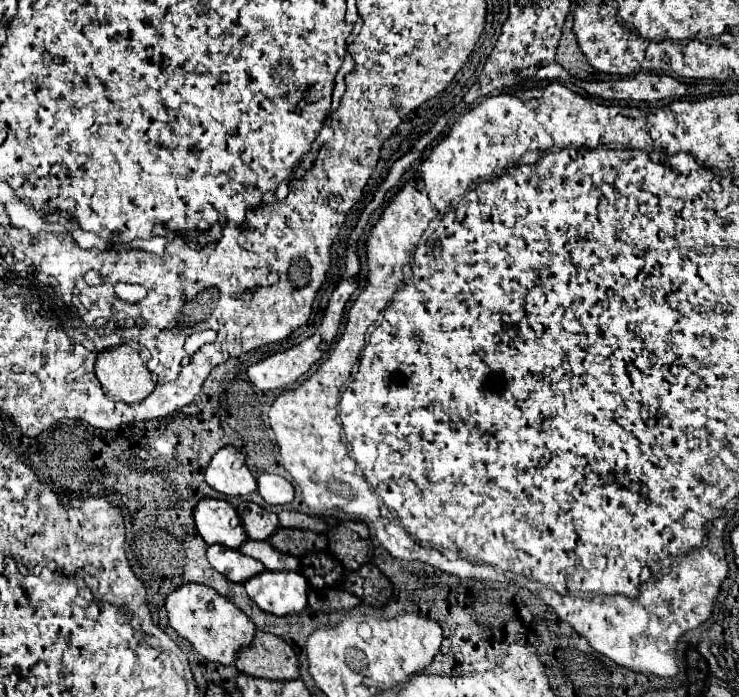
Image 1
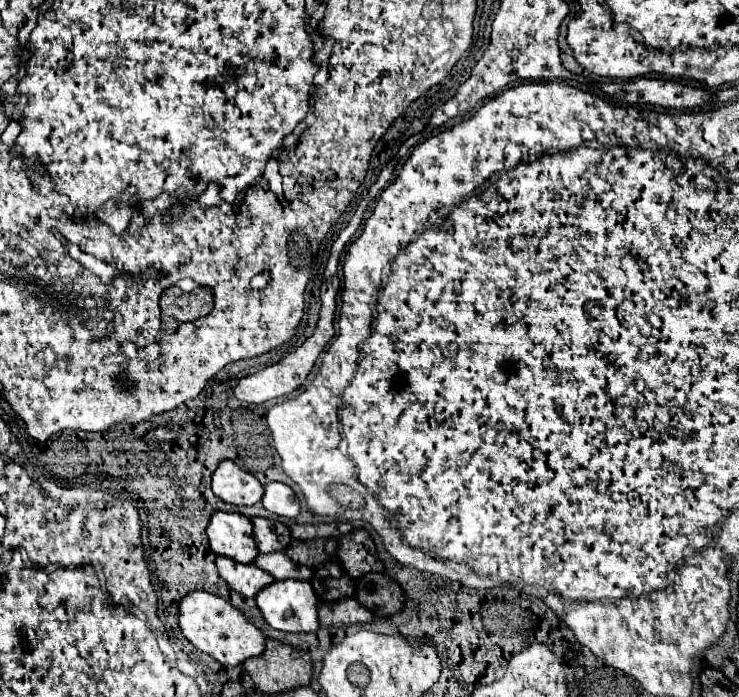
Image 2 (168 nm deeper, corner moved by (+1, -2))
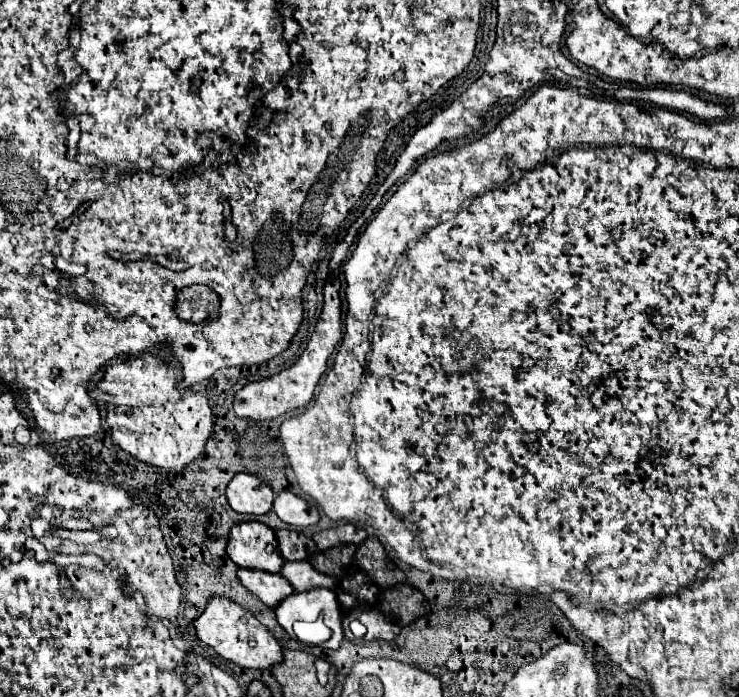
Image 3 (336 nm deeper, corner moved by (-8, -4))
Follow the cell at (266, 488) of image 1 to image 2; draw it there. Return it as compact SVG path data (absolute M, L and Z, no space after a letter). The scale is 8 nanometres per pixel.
M272 481L264 487L262 505L274 515L284 515L290 519L294 519L300 513L300 503L294 491L288 485L278 483L278 481Z

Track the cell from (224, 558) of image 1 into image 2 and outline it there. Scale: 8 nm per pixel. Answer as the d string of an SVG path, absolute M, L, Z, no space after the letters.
M224 555L216 557L216 567L218 567L220 577L234 591L238 591L240 595L246 595L246 597L254 597L260 589L264 589L266 585L270 585L274 581L272 575L258 569L256 565L236 563L232 559L224 559Z

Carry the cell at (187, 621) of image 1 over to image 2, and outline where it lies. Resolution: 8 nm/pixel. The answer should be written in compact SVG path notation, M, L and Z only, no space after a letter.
M192 591L178 605L178 625L184 637L200 651L208 653L220 665L240 665L264 651L264 635L248 623L248 619L218 595L208 591Z

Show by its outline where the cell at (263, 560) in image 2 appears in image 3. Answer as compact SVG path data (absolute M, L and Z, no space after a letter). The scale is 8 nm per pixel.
M293 561L285 563L281 569L281 575L295 587L295 591L309 591L315 587L335 589L339 581L335 577L325 577L323 573L317 573L309 561Z

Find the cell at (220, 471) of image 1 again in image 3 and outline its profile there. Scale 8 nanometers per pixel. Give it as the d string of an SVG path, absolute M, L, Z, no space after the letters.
M237 473L227 485L229 505L237 513L265 515L273 507L273 491L267 483L249 473Z

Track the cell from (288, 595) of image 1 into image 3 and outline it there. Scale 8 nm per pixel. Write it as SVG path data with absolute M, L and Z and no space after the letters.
M313 589L305 593L293 593L275 609L275 613L277 613L279 625L289 633L292 639L296 639L293 631L295 621L315 621L319 615L323 615L325 625L333 631L333 637L324 643L323 647L339 649L343 641L343 627L341 627L343 613L341 613L337 595L331 589Z

